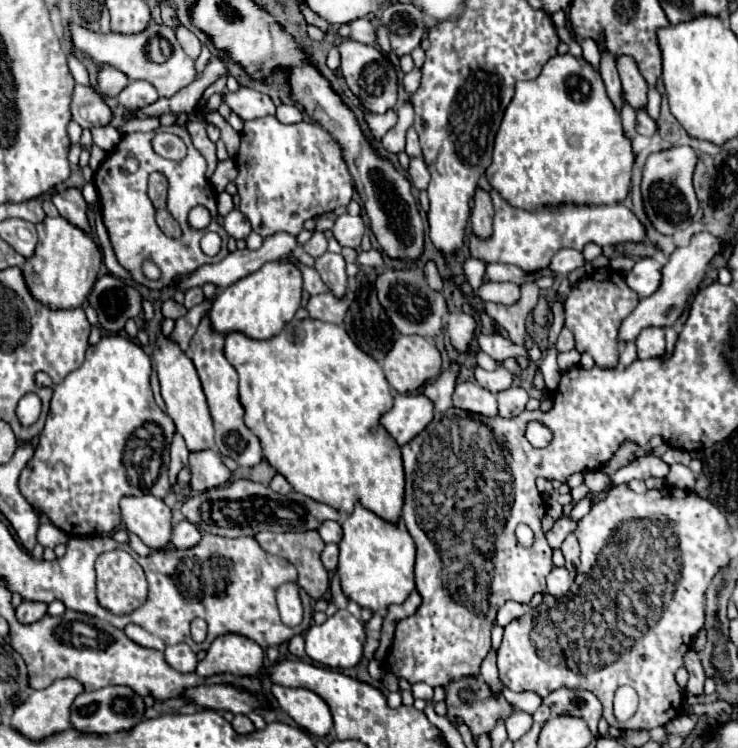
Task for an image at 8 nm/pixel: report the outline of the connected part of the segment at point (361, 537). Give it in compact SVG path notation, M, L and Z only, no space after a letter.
M361 504L345 518L343 538L339 542L337 576L343 594L373 612L385 612L391 604L401 604L415 590L415 544L405 526L389 524L363 508Z

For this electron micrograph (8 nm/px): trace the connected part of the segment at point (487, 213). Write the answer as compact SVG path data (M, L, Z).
M477 188L473 196L473 210L471 210L471 228L477 236L489 236L491 234L491 220L493 220L493 204L491 196L483 190Z

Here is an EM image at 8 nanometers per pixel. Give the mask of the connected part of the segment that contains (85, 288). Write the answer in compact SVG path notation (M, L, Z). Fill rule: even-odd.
M45 216L37 224L39 244L35 256L25 262L23 276L31 294L51 306L51 308L75 308L81 306L91 288L97 282L97 272L101 268L101 250L95 244L91 232L73 226L63 216Z

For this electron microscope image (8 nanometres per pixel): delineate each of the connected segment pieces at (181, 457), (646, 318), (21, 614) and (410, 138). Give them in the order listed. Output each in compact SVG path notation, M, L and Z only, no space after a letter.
M173 434L173 442L171 442L171 450L169 450L170 462L169 462L169 481L170 484L177 482L177 472L187 464L187 456L189 456L189 450L181 438L181 434Z
M701 232L701 234L695 234L689 242L689 246L685 248L677 248L671 256L669 256L669 262L663 266L663 280L661 280L661 286L655 294L647 296L647 298L641 298L637 308L621 322L619 326L619 342L625 344L625 342L631 342L637 338L637 334L643 330L643 328L649 328L649 326L659 326L659 328L665 328L665 326L673 326L675 320L681 316L681 312L685 310L687 306L687 300L689 300L689 294L701 284L703 276L705 276L705 270L711 262L711 258L721 252L721 240L707 234L707 232Z
M21 602L17 608L17 618L23 624L31 624L41 620L47 614L47 604L45 602Z
M413 128L407 130L407 146L405 146L405 152L409 156L421 156L421 146L419 146L419 140L417 140L417 132Z

